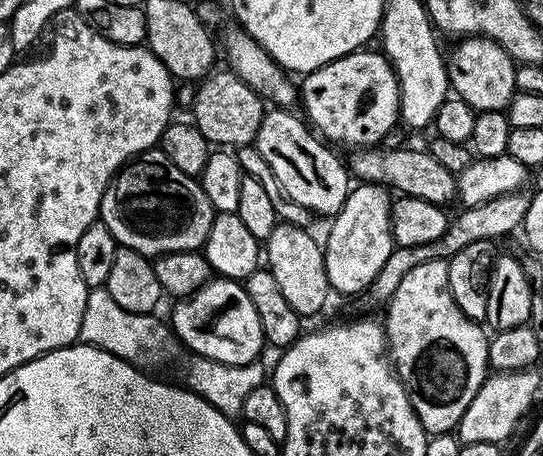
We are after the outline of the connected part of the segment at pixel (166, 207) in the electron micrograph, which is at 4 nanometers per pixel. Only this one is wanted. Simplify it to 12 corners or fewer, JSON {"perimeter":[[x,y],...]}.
{"perimeter":[[149,151],[115,174],[99,220],[155,259],[200,251],[199,180]]}

